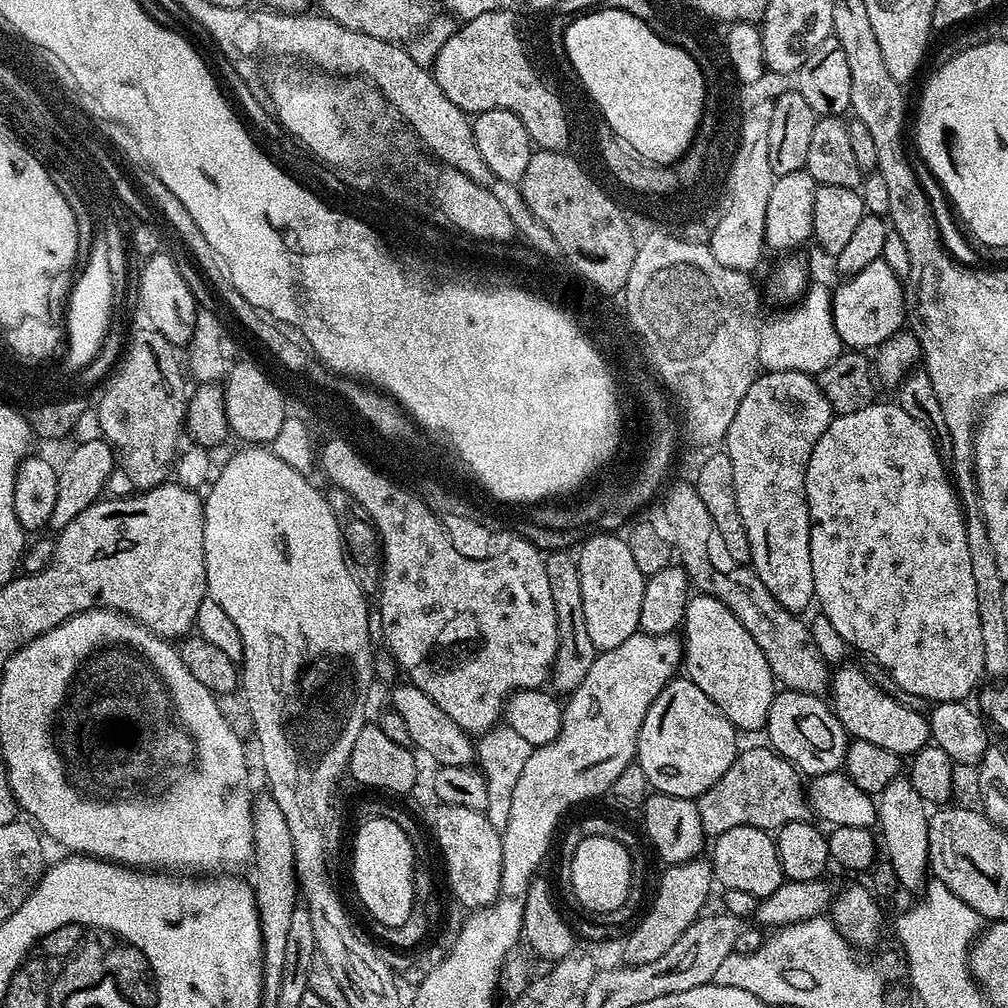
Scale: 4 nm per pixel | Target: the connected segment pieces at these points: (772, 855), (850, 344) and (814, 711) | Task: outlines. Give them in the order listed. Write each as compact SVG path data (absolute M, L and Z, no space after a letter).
M734 826L726 834L715 837L710 853L712 874L715 883L721 889L743 890L763 898L774 894L785 883L784 871L778 862L778 850L775 839L765 829L746 826Z
M883 258L839 282L832 293L833 320L845 349L875 350L905 327L906 288Z
M787 690L777 691L776 697L772 699L767 732L767 743L774 751L796 765L808 778L841 771L850 743L842 722L838 722L835 712L821 697Z

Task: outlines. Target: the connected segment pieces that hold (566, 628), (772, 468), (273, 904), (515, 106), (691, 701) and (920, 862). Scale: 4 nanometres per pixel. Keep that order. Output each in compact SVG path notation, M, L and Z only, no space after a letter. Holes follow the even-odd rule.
M549 551L544 556L546 579L550 582L550 598L554 602L554 614L558 628L558 650L550 669L550 688L553 693L570 694L586 678L586 670L596 660L598 649L586 634L586 618L582 614L582 582L580 566L568 557L567 551ZM552 684L552 685L551 685Z
M765 371L746 390L746 396L738 405L738 412L730 423L726 437L726 451L734 465L734 494L738 498L738 514L742 514L742 526L746 526L746 538L750 542L750 566L762 578L766 590L797 614L813 603L814 570L810 566L810 518L804 475L810 454L818 438L830 426L832 407L822 394L817 377L806 373Z
M264 794L251 801L252 810L252 858L250 883L252 893L256 895L256 909L260 915L260 933L264 939L264 988L262 1000L265 1005L275 1006L278 1002L278 989L282 987L282 961L286 958L286 937L290 931L290 918L298 906L298 887L296 883L296 863L294 862L294 842L290 842L290 826L286 826L286 818L282 810L278 810L278 802L270 794Z
M508 10L478 14L478 18L466 20L453 31L447 42L438 50L436 59L430 65L430 71L438 86L442 86L442 94L454 102L464 112L479 114L486 110L510 110L526 126L526 134L537 149L552 151L565 140L565 121L563 115L567 110L560 109L556 99L549 95L549 87L535 72L530 72L520 46L516 43L518 22L508 22L513 13Z
M674 678L646 710L636 743L635 763L645 771L645 778L655 791L695 800L730 770L738 754L736 736L738 729L692 680Z
M906 776L895 778L876 798L877 825L880 828L882 848L888 863L894 868L903 891L919 891L925 887L929 873L928 806Z

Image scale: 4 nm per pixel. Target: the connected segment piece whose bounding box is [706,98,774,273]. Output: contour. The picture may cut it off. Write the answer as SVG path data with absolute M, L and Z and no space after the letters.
M760 100L752 109L745 111L740 117L740 141L736 152L732 155L732 164L728 168L726 181L726 196L728 192L728 205L720 216L720 221L712 228L712 237L706 240L707 246L724 266L731 270L751 273L752 268L760 264L760 259L766 253L764 231L766 230L766 202L770 202L770 190L774 179L770 170L770 158L768 157L768 139L770 138L770 114L772 113L772 100Z

